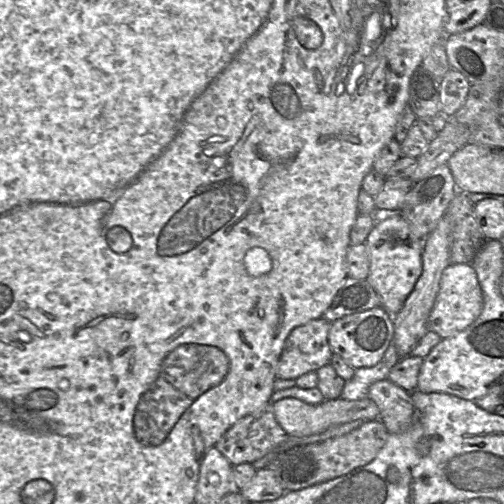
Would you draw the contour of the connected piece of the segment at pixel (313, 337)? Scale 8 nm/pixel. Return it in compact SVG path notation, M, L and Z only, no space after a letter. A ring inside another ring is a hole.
M321 317L291 331L278 362L278 379L296 380L330 363L333 355L328 342L331 323Z

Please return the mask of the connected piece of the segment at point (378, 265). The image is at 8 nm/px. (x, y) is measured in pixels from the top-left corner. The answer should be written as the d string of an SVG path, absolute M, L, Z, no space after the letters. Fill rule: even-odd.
M394 212L385 213L377 219L365 244L370 259L370 271L366 279L380 296L381 307L394 316L402 309L422 273L424 241L414 237L400 212Z

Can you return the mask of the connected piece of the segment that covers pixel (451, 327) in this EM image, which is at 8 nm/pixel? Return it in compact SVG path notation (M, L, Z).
M450 264L441 275L439 291L428 318L428 331L444 339L465 330L479 317L483 303L482 289L472 264Z

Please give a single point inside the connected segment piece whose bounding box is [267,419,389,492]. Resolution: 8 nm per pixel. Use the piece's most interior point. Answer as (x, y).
(296, 466)

